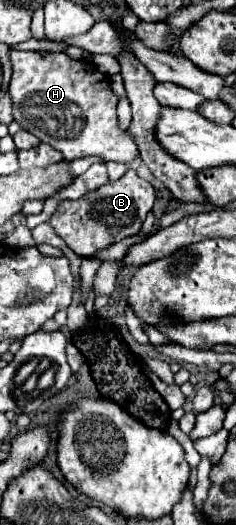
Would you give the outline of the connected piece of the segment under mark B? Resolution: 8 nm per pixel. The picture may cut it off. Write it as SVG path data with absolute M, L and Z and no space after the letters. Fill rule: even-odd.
M129 170L121 180L107 182L101 188L93 190L89 196L79 200L63 202L57 212L51 216L49 224L53 230L67 242L67 246L81 258L91 258L99 250L109 248L115 240L135 236L141 230L141 224L147 212L153 208L155 190L153 186Z

